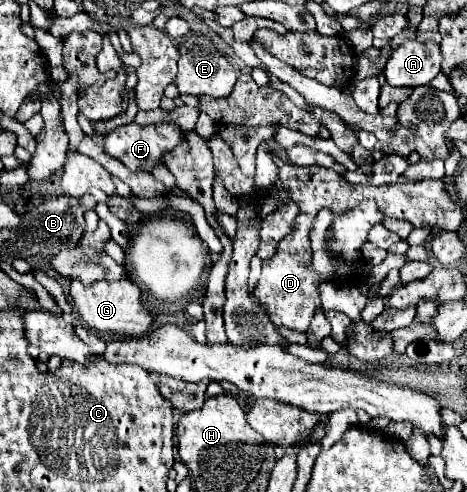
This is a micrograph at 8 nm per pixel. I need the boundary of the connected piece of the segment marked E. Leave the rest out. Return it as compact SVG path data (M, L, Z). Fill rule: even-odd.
M184 37L180 43L180 59L178 59L178 77L176 87L180 93L192 93L192 95L210 95L210 97L228 97L236 85L238 73L236 69L226 61L224 55L216 51L210 41L204 41L200 37Z

